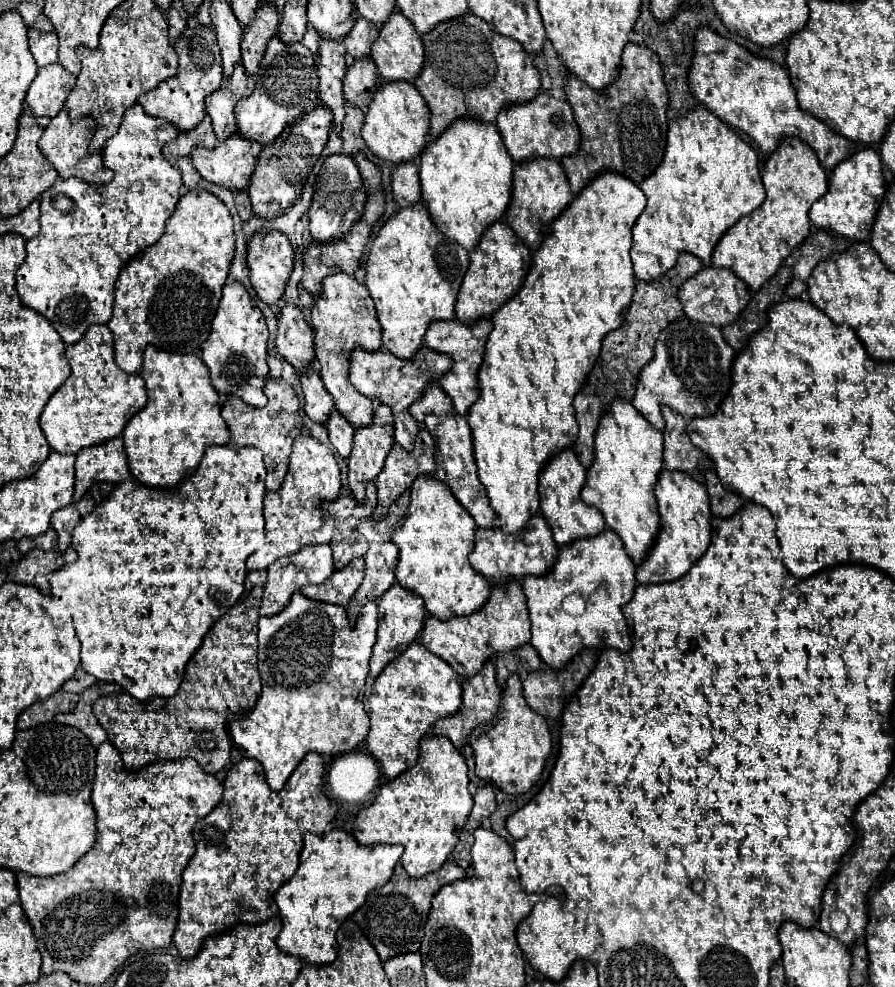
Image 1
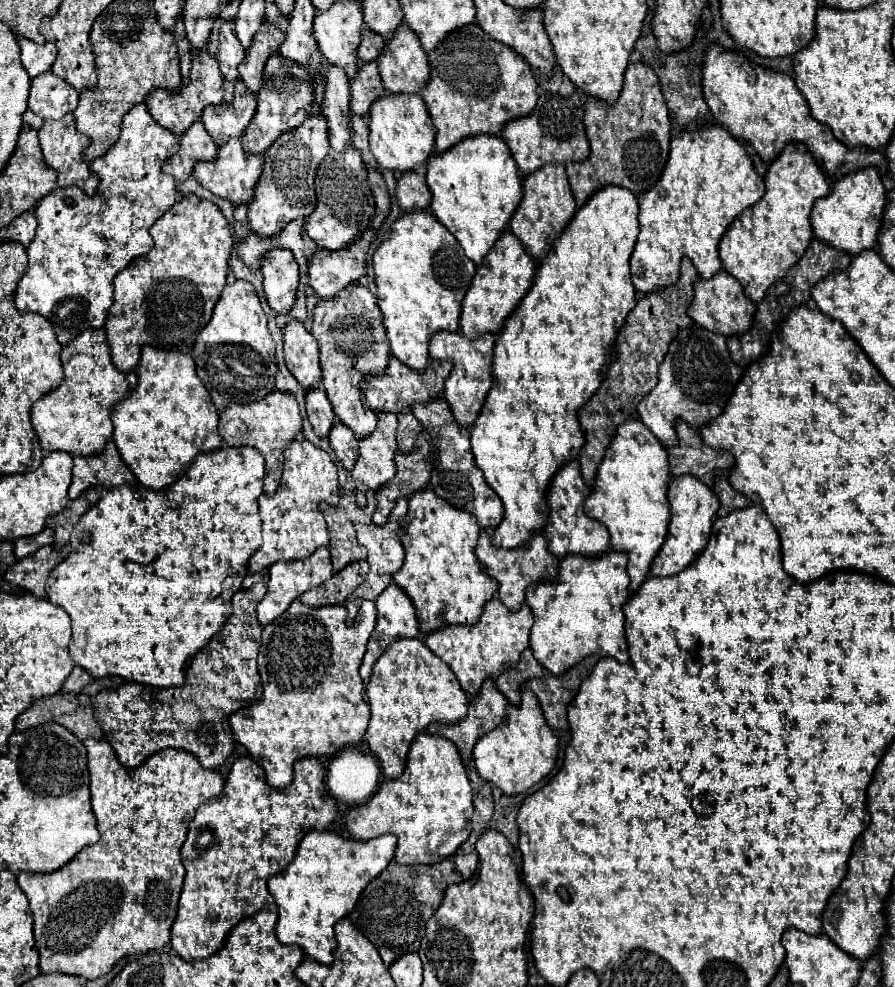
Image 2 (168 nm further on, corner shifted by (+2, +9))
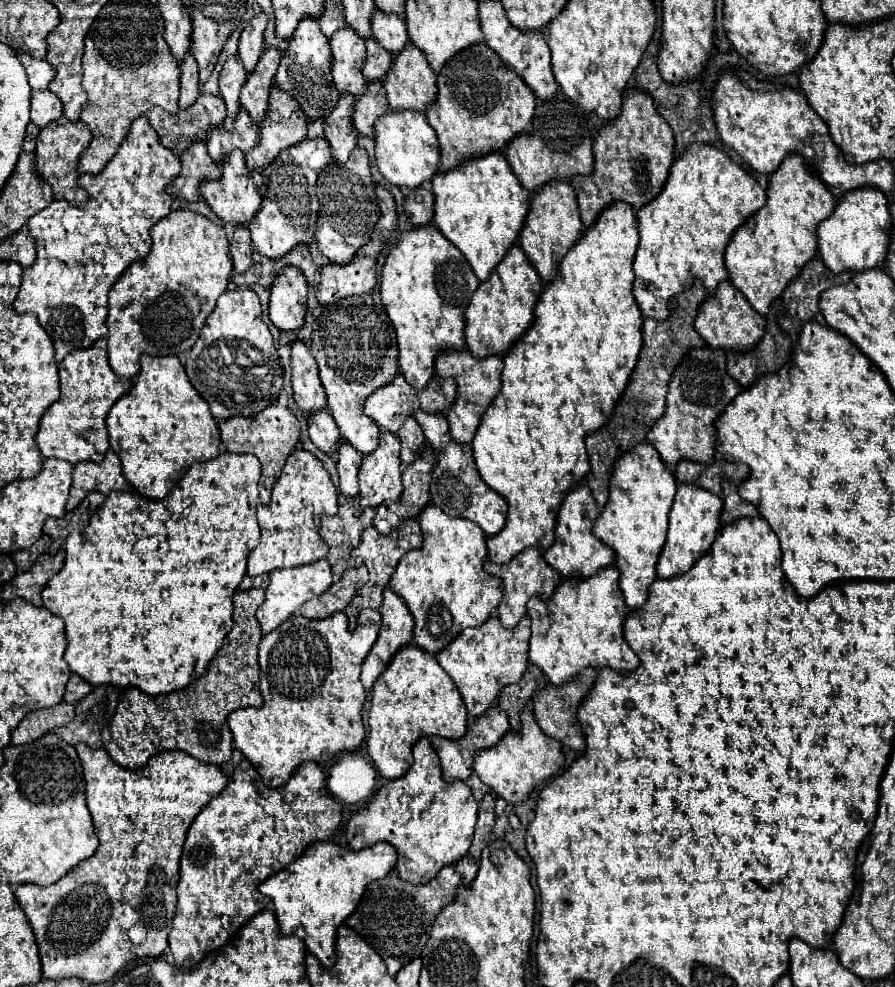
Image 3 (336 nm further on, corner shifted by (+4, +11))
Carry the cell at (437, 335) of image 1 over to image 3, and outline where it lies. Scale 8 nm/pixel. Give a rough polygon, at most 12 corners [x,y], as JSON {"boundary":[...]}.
{"boundary":[[446,351],[436,375],[458,395],[446,413],[450,435],[472,443],[502,389],[502,359]]}

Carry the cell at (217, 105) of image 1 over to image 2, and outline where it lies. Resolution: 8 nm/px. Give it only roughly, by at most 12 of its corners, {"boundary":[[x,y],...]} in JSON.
{"boundary":[[236,81],[232,103],[206,107],[202,121],[220,147],[240,137],[256,99]]}

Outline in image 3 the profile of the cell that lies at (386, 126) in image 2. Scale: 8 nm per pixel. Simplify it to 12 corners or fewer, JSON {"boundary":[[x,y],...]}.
{"boundary":[[424,113],[376,121],[376,163],[388,183],[416,189],[440,167]]}

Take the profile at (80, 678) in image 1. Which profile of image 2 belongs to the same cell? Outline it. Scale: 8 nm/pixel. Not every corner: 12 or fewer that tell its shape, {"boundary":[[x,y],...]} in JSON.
{"boundary":[[74,667],[64,681],[64,691],[80,693],[92,681],[82,669]]}

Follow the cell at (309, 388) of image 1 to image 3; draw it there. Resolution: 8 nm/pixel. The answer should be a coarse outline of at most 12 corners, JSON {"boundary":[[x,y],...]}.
{"boundary":[[326,409],[308,419],[308,437],[330,457],[340,431]]}

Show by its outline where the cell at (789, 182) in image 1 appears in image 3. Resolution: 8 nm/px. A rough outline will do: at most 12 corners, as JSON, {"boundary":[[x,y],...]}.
{"boundary":[[804,157],[730,239],[730,281],[766,315],[818,253],[836,199]]}

